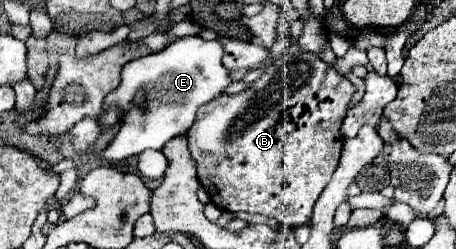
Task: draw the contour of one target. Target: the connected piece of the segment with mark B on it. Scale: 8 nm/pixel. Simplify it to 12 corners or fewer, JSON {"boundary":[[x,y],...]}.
{"boundary":[[293,46],[197,110],[225,212],[311,220],[357,88]]}

